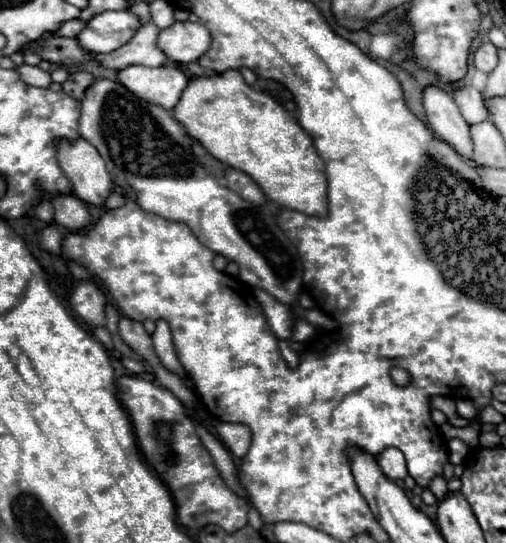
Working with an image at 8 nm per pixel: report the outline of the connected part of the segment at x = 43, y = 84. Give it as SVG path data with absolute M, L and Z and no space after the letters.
M22 64L22 66L18 66L16 68L18 70L18 74L22 76L22 80L26 82L26 84L30 84L30 86L40 86L40 88L48 88L50 86L50 74L48 72L44 72L42 68L38 68L38 66L28 66L28 64Z

